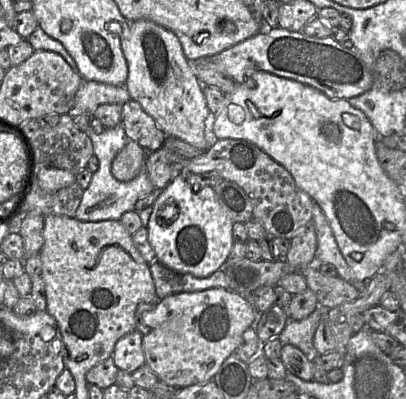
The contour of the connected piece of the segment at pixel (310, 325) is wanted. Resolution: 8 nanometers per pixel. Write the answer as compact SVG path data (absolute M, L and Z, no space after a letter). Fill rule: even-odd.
M318 305L315 311L301 320L288 319L278 339L283 344L295 346L313 360L319 355L313 346L313 336L321 317L321 306Z

